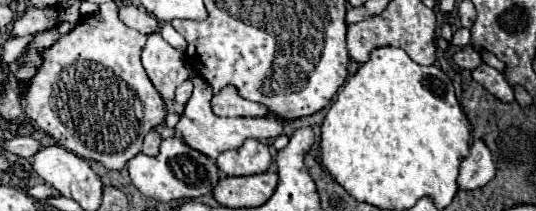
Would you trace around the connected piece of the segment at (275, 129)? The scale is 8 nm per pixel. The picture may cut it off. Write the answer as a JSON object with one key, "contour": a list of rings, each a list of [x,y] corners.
{"contour":[[[190,73],[190,81],[194,83],[194,93],[190,97],[190,101],[184,107],[182,119],[176,127],[176,133],[192,147],[202,151],[204,155],[208,155],[210,159],[216,159],[220,153],[230,151],[230,149],[238,149],[246,139],[276,139],[278,135],[282,135],[282,125],[274,119],[228,119],[228,117],[218,117],[212,113],[210,109],[210,99],[212,99],[212,89],[210,85],[196,73]]]}

